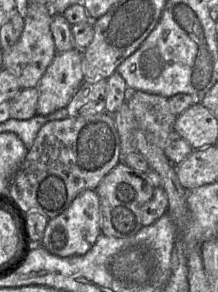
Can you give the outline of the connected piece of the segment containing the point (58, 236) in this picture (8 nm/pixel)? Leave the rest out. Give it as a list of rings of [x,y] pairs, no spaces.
[[[95,190],[80,193],[61,214],[48,220],[40,245],[59,257],[83,255],[101,234],[100,202]]]

